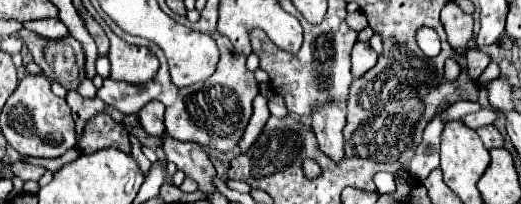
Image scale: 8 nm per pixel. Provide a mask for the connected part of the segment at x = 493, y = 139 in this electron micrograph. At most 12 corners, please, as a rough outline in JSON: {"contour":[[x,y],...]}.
{"contour":[[496,125],[476,129],[482,143],[492,147],[502,147],[502,135]]}

